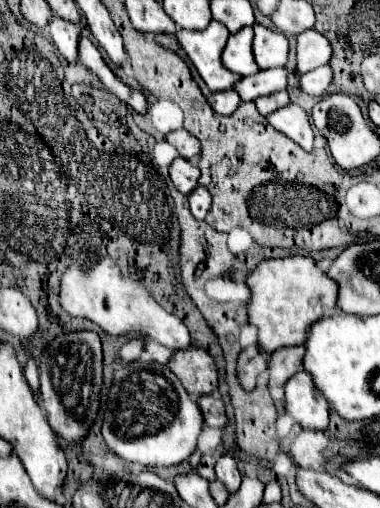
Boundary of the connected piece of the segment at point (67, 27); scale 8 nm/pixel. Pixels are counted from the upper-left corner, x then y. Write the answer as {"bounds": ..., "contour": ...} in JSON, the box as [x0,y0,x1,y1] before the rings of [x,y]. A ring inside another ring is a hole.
{"bounds":[49,16,81,62],"contour":[[[55,16],[49,22],[49,32],[53,42],[57,44],[59,52],[63,58],[67,58],[69,62],[77,62],[79,60],[79,38],[81,38],[81,28],[77,24],[71,24],[59,16]]]}

